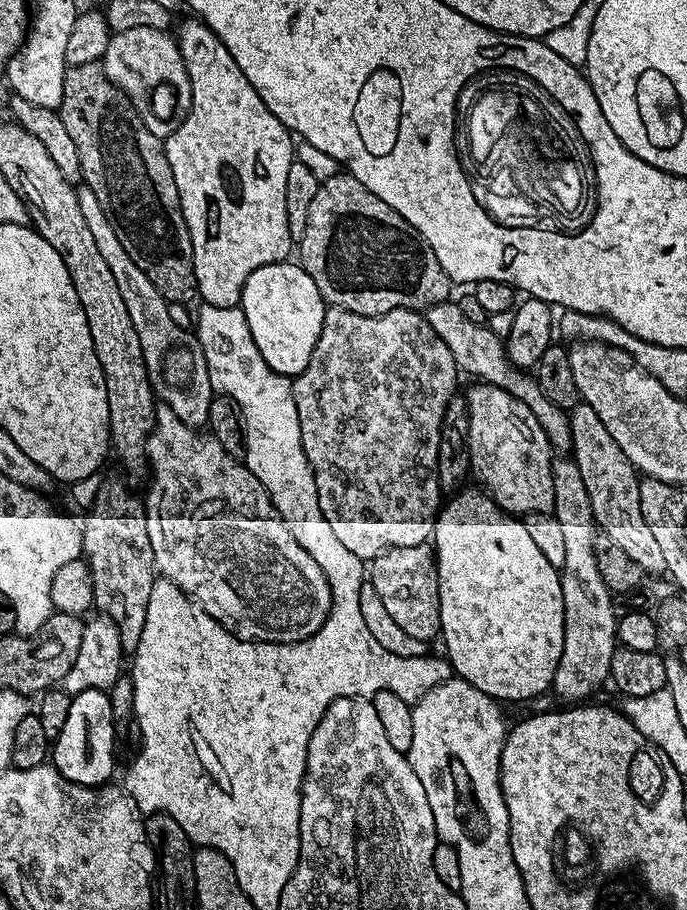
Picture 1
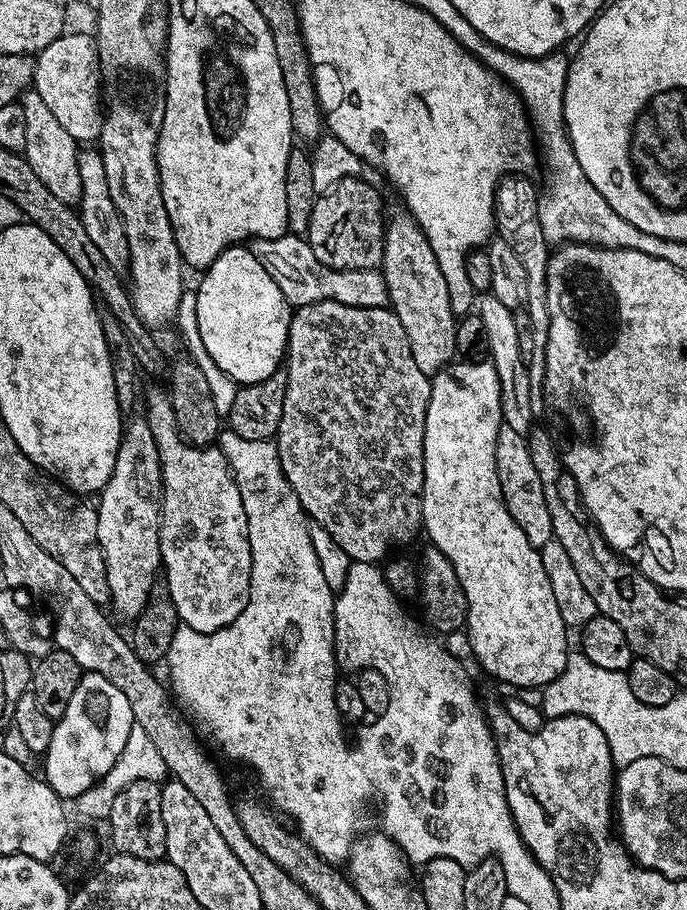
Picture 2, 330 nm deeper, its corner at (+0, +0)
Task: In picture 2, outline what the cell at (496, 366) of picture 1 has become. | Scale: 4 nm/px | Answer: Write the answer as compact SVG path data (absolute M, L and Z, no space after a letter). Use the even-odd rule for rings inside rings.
M285 234L273 240L253 240L250 247L254 258L266 266L270 278L278 282L278 290L282 290L284 297L293 306L333 300L359 308L389 307L388 287L383 271L375 268L346 270L326 266L314 258L314 250L304 236Z

